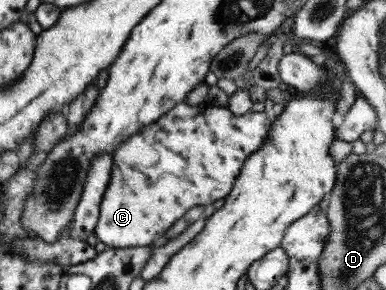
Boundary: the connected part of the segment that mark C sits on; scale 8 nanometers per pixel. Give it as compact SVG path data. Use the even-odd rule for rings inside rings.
M175 104L154 123L128 136L111 153L111 174L99 203L94 236L106 248L147 246L189 208L207 206L207 196L211 203L223 199L231 190L243 161L264 143L270 122L263 111L237 116L225 107L199 110L198 105ZM155 142L161 143L163 168L165 162L173 162L173 168L169 172L159 168L161 180L151 182L145 174L135 170L129 160L149 160L147 152L143 156L141 152Z

